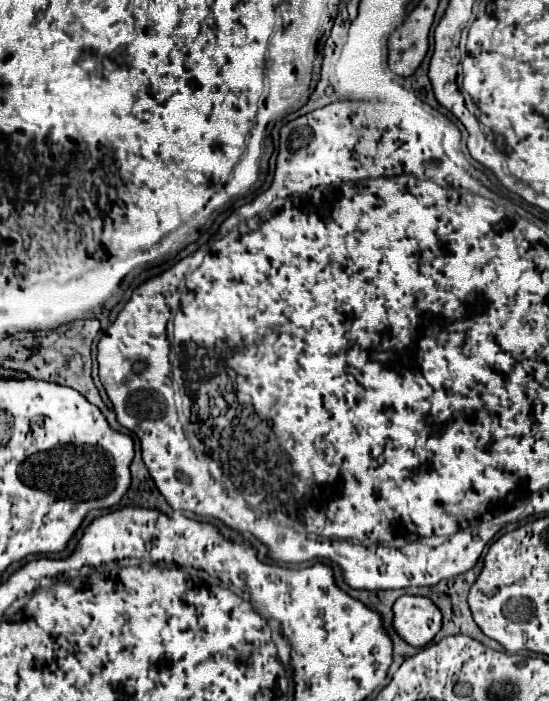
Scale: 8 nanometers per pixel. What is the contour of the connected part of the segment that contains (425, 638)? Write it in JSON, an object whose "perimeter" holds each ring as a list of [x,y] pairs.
{"perimeter":[[[402,596],[394,604],[394,628],[412,646],[426,646],[442,628],[442,614],[426,596]]]}

